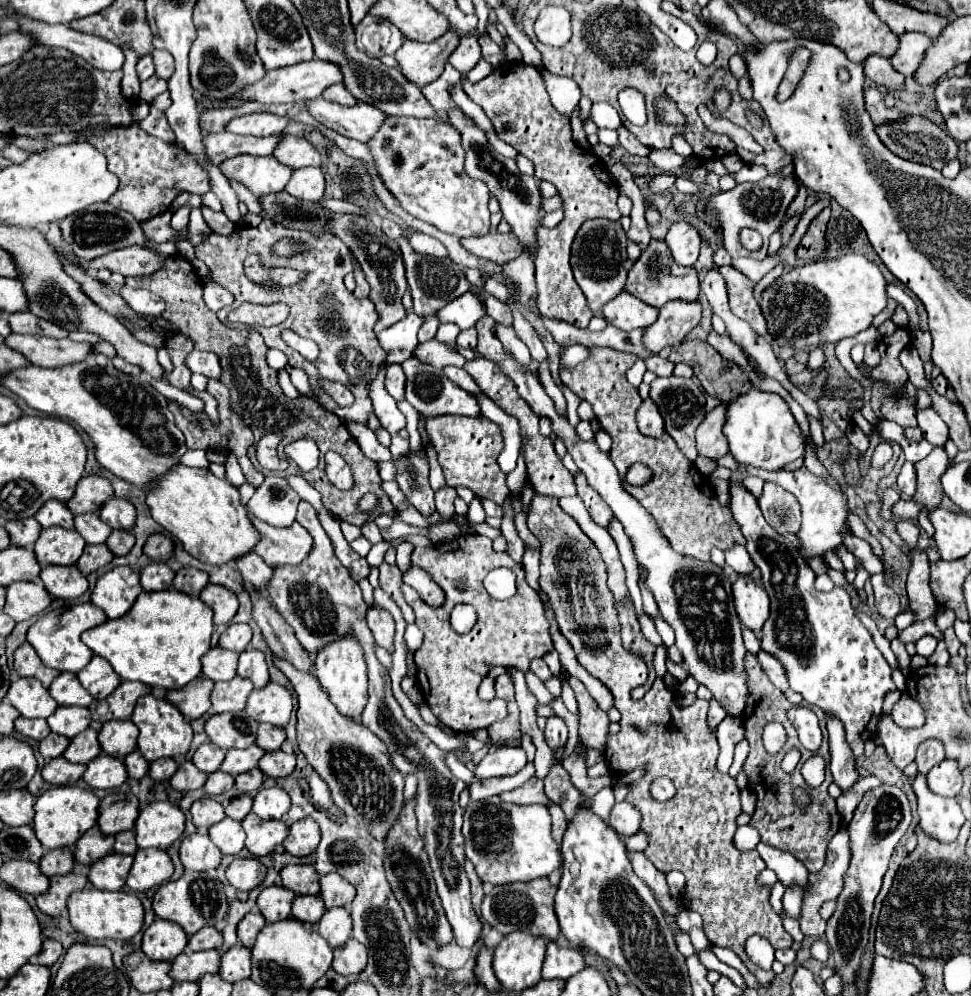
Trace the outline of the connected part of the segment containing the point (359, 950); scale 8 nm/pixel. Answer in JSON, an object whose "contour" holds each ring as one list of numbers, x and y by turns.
{"contour":[[348,939,342,947,334,949,332,969,340,975,354,975,366,967,366,947,356,939]]}

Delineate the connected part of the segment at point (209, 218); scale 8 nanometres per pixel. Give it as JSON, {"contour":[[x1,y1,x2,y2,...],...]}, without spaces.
{"contour":[[200,205,200,211,202,211,204,221,208,223,208,227,210,227,214,233,218,233,218,235,230,235,230,233,236,229,236,225,234,225,224,213,216,213,216,211,212,211,212,209,206,207,206,205]]}

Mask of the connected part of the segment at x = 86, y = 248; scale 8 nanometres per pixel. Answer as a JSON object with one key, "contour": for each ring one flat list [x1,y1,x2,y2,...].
{"contour":[[108,201,94,203,92,207,86,207,84,211,78,211,76,215,72,215,68,219,62,219,60,229,62,229,64,243,72,249,72,253,78,259,84,259,84,261,92,261,100,255,106,255,108,251,114,251,114,249,120,249,120,247,130,247,130,245,144,245,144,247,150,247,150,249,168,256,177,254,177,248,170,241,160,243,160,245,148,243,144,239,144,233,140,229,138,221,130,213,112,207]]}

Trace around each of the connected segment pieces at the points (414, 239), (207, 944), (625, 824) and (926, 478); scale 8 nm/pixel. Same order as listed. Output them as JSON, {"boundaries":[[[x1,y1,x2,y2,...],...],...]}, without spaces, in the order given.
{"boundaries":[[[408,233,406,239,412,243,412,249,418,253,426,253,426,255,434,255,434,257,446,257,448,255,446,247,434,237,428,237,422,233]],[[202,927,196,935,188,937,190,951,204,951,204,949,218,949,222,945,222,935,214,927]],[[628,801,616,803,608,823,618,835,634,835,640,829,640,811,636,811,636,807,632,807]],[[934,447,934,451,926,459,916,463,918,489,910,501,900,499,892,507,894,517,914,521,918,519,922,509,932,513,932,509,936,509,944,497,944,491,940,487,940,475,944,475,946,469,948,469,948,457,944,447]]]}

